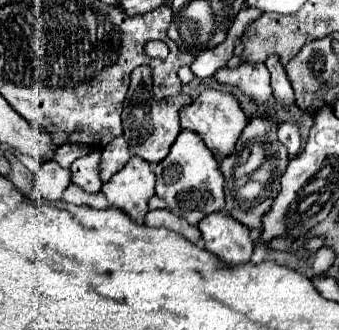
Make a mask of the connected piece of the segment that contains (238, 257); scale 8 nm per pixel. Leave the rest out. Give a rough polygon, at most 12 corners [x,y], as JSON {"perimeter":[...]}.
{"perimeter":[[215,212],[199,222],[205,250],[223,264],[249,262],[251,230]]}

